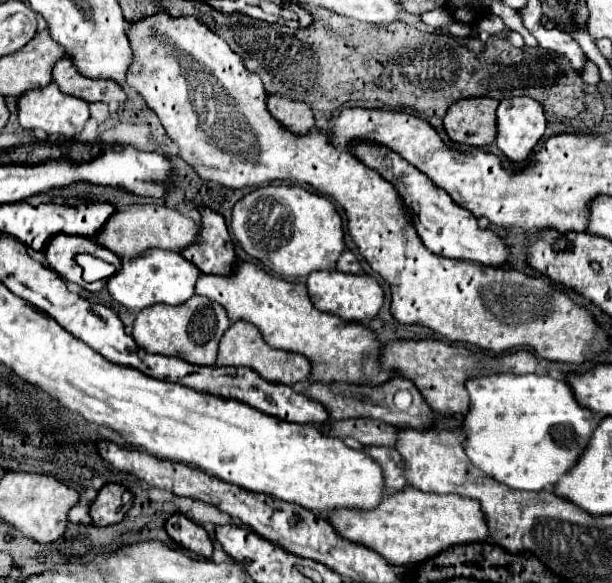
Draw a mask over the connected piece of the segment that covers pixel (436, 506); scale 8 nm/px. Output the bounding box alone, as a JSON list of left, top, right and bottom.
[326,487,488,565]

